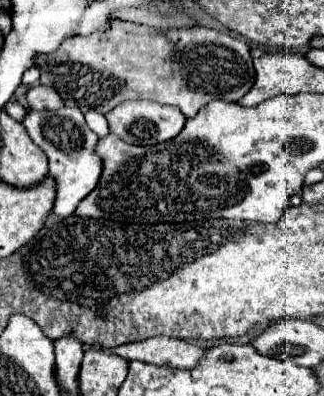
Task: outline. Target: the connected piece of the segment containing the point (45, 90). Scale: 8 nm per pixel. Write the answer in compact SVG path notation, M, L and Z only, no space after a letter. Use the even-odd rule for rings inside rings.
M37 85L32 87L26 96L31 111L43 111L43 109L59 109L63 107L63 99L53 87Z

